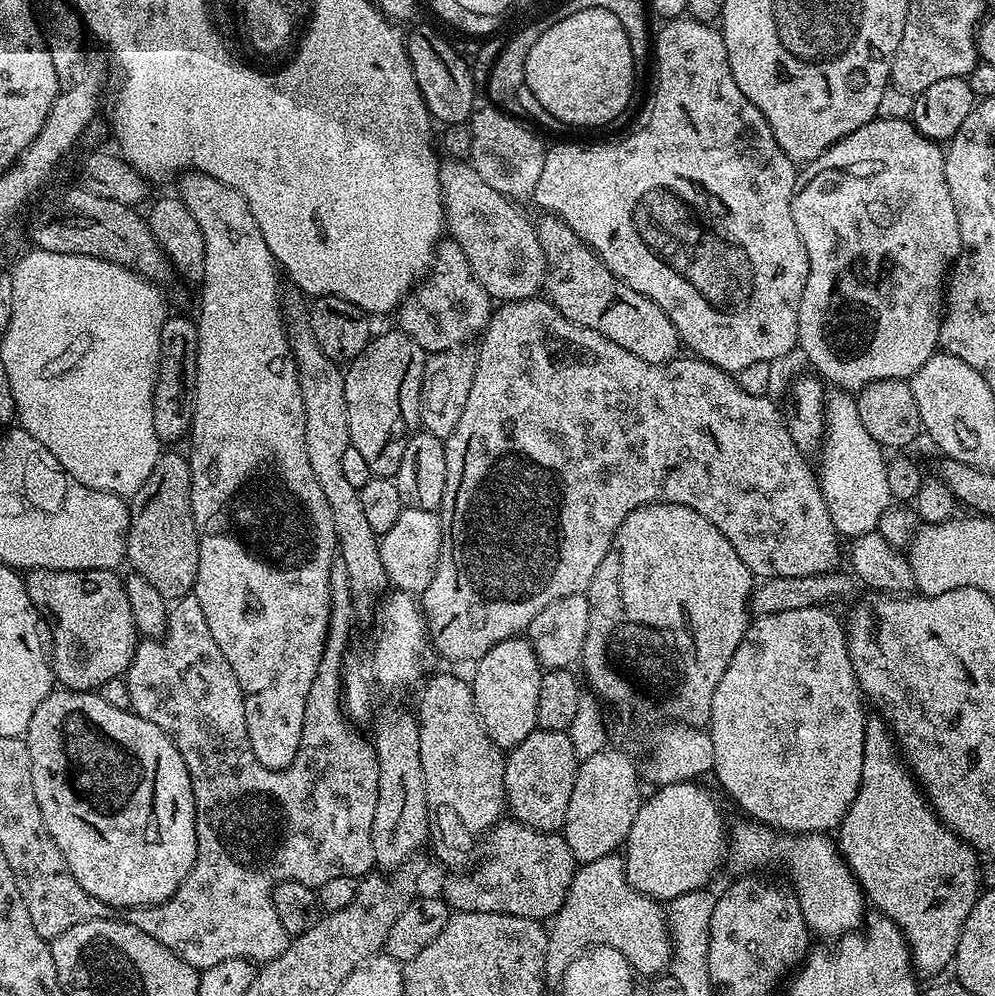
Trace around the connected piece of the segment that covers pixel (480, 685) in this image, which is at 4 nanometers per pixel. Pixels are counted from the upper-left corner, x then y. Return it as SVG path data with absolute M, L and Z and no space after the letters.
M511 636L498 642L486 650L482 659L475 661L474 668L476 673L470 676L472 697L486 734L501 750L516 748L538 727L536 715L542 669L532 649L532 641Z

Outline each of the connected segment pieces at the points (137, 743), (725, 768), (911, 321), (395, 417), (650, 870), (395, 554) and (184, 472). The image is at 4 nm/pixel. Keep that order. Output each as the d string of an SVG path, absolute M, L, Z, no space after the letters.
M53 690L34 710L34 718L30 718L30 726L26 733L30 750L30 770L34 782L34 798L38 798L38 810L42 810L42 822L46 830L50 830L50 838L62 850L62 858L66 858L70 874L94 898L107 904L109 909L137 908L155 906L170 899L182 886L186 874L196 861L196 803L192 793L190 774L186 770L186 762L182 754L178 754L178 746L154 722L146 722L146 718L137 716L131 710L118 710L118 706L109 706L95 691L73 692L71 690Z
M827 607L803 608L802 610L782 610L778 614L756 616L749 623L746 634L730 658L722 680L714 690L714 698L710 702L710 718L706 731L714 742L714 766L712 772L716 780L728 791L728 796L747 814L760 824L769 824L779 832L823 832L831 833L839 829L846 810L854 802L862 782L862 758L864 757L864 721L866 719L865 701L862 699L860 683L856 681L853 666L848 657L848 638L845 625L828 612Z
M877 118L866 126L854 130L838 143L831 144L817 160L803 165L803 175L805 172L812 177L805 184L803 181L792 195L794 226L798 226L800 241L802 246L806 246L808 259L808 277L806 286L802 290L802 302L798 306L798 348L803 359L807 363L809 360L825 381L828 379L830 383L837 384L835 386L837 389L855 394L870 382L886 378L908 380L938 350L942 309L946 304L946 277L949 275L950 265L960 255L961 250L958 214L954 210L954 198L950 198L950 186L946 186L944 154L945 149L937 141L921 134L913 126L911 119Z
M393 330L381 336L373 335L360 354L347 365L344 372L344 389L348 403L348 425L350 426L349 445L362 453L366 466L370 466L373 476L395 477L398 466L402 462L402 454L406 454L408 440L415 436L420 423L420 387L424 377L424 361L426 353L414 338L405 332Z
M703 783L661 784L652 797L640 805L638 814L634 814L634 826L622 848L624 873L628 885L635 892L641 892L657 902L670 902L687 892L698 892L716 872L719 864L726 860L726 820L716 805L716 800L703 788Z
M405 507L404 511L398 514L398 522L394 522L394 526L390 526L388 533L379 537L379 542L380 553L382 554L382 566L386 566L389 585L398 592L423 594L426 586L430 586L430 582L438 570L438 562L440 561L442 526L440 525L439 515L436 512Z
M176 450L161 451L158 462L154 462L154 470L150 470L150 478L142 482L142 486L128 504L128 551L127 563L132 563L131 571L137 576L146 578L158 594L169 602L181 600L196 587L198 578L198 534L192 513L192 467L188 464L187 455L180 456Z

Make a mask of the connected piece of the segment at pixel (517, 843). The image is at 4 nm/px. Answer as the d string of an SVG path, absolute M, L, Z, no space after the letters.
M501 818L490 833L492 856L473 872L456 874L442 891L449 909L456 912L493 912L527 920L551 921L568 893L578 862L570 854L563 835L535 832L511 818Z

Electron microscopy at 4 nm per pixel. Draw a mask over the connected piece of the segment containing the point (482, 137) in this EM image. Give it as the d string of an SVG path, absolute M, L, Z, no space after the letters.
M495 106L487 107L481 107L472 114L470 127L473 146L470 163L493 190L498 190L498 194L513 202L527 201L534 194L534 186L538 186L546 144L527 128L527 123L519 124L515 115L501 112Z

